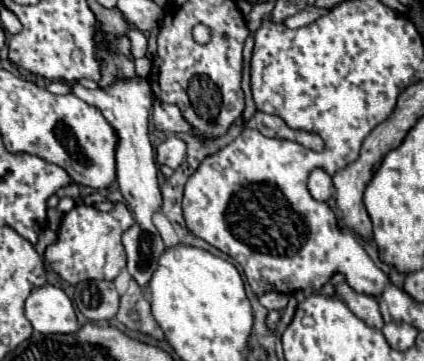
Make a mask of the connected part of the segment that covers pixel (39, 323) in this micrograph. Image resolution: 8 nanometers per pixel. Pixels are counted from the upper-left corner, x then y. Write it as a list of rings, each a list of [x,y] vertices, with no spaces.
[[[52,285],[30,293],[26,299],[26,319],[38,333],[74,333],[78,329],[70,299],[62,289]]]

